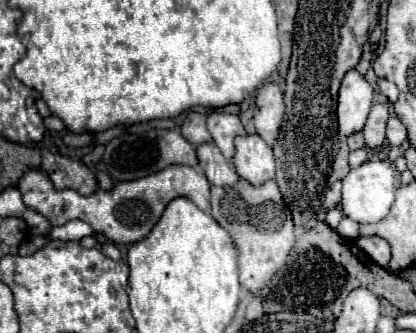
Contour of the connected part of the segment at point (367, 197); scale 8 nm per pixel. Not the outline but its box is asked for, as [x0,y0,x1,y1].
[343,160,397,222]

